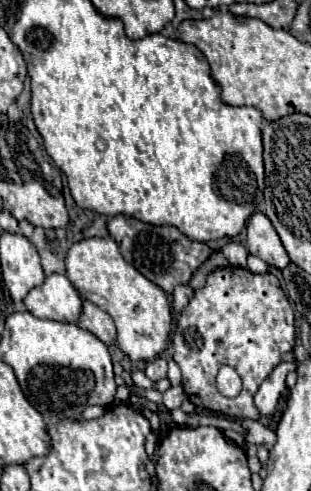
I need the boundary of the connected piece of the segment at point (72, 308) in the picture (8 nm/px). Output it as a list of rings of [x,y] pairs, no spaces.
[[[64,274],[46,276],[42,286],[28,292],[24,306],[36,318],[60,322],[76,322],[82,312],[82,300]]]

